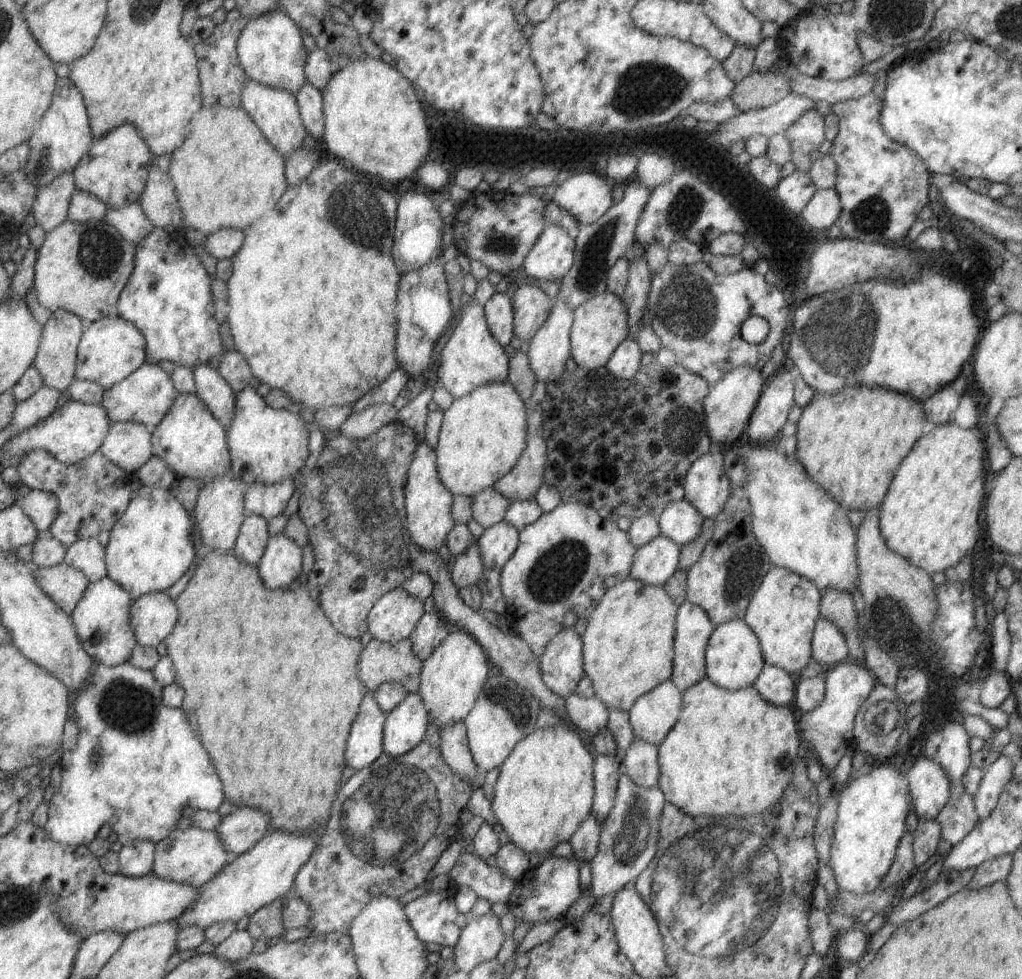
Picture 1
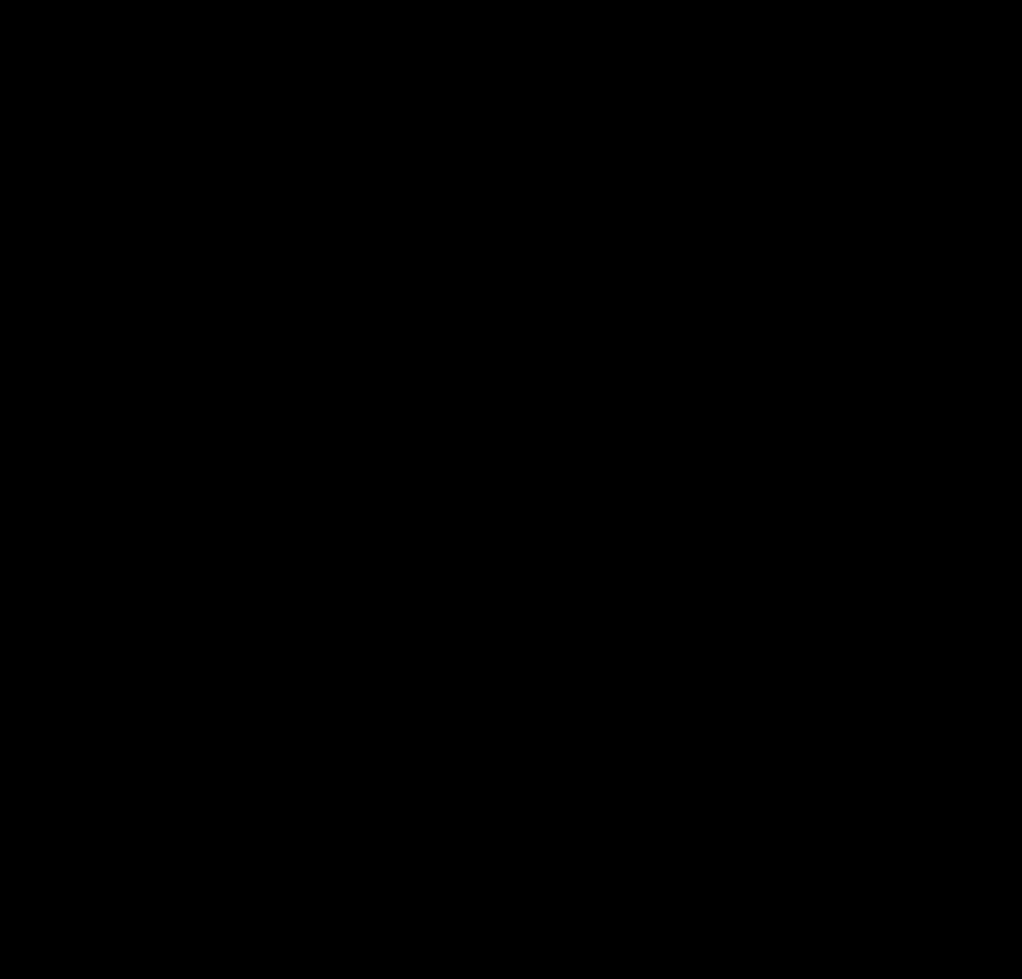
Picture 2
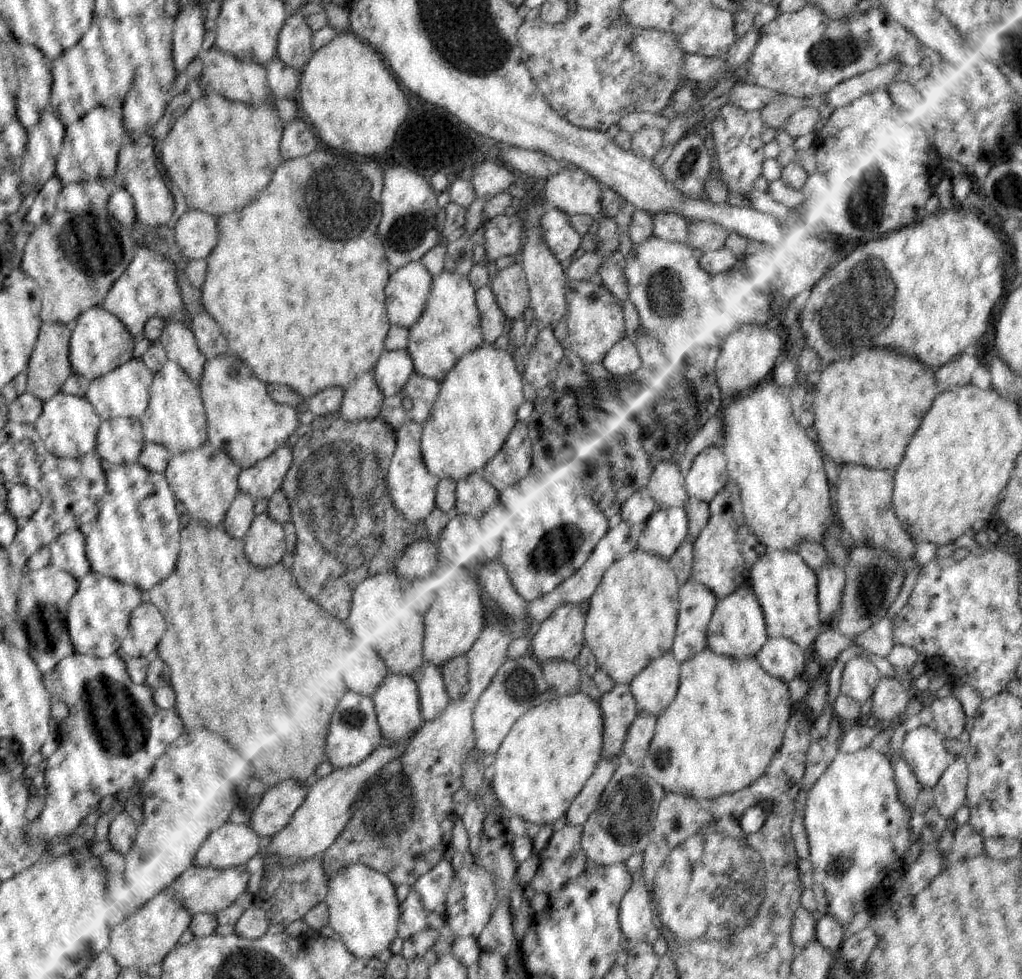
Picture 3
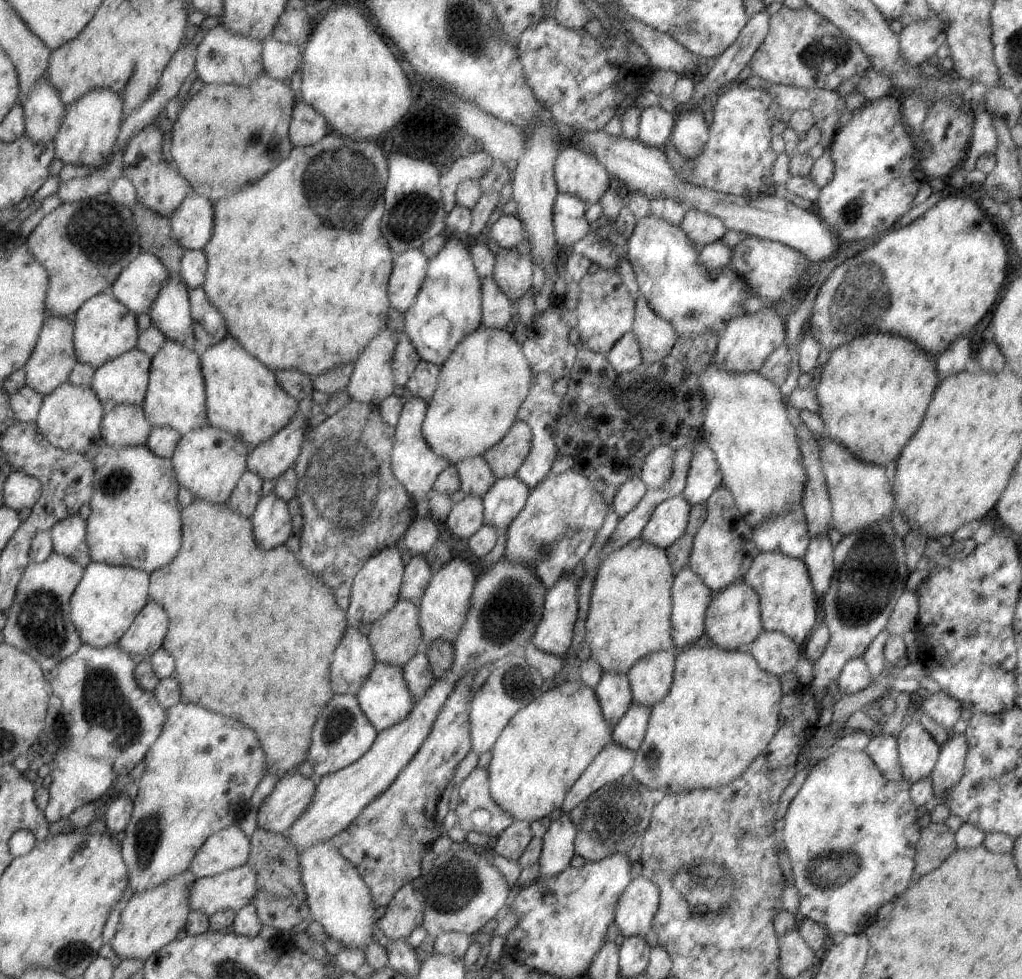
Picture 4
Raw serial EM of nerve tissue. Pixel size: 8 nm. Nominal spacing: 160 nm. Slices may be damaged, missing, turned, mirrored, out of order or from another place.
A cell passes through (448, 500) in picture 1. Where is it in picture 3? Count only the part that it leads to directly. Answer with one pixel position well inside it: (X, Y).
(412, 487)

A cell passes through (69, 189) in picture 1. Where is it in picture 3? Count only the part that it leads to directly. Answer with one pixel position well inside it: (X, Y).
(41, 157)

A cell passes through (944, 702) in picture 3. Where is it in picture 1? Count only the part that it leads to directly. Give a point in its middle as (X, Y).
(953, 756)

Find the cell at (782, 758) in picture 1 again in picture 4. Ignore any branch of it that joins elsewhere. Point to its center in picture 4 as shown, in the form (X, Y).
(721, 711)

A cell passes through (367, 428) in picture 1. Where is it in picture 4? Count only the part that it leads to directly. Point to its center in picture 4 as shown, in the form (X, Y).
(372, 381)

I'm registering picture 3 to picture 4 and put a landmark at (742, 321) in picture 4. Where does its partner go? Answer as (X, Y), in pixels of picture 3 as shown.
(746, 315)

